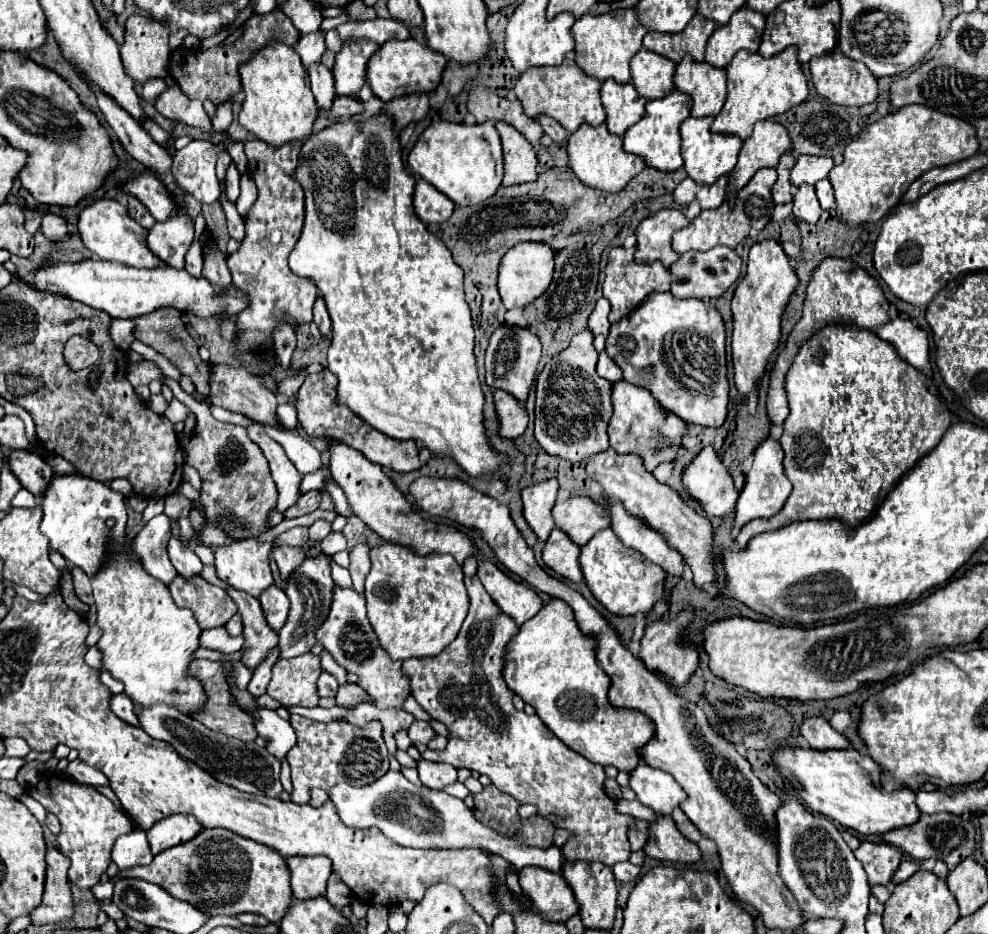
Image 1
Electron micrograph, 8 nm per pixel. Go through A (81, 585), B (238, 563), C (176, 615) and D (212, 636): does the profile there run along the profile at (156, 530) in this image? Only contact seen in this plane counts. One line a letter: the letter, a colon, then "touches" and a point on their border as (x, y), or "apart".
A: apart
B: apart
C: touches (144, 566)
D: apart

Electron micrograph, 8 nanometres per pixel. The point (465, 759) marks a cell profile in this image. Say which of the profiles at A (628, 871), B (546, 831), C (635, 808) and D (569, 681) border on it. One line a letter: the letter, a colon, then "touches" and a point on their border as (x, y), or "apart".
A: touches (618, 861)
B: touches (506, 793)
C: touches (622, 813)
D: touches (565, 743)

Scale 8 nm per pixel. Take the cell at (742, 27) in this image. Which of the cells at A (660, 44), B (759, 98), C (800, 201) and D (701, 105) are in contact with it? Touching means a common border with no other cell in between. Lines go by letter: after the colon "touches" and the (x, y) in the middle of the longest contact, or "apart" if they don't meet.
A: touches (706, 43)
B: touches (736, 54)
C: apart
D: touches (713, 65)

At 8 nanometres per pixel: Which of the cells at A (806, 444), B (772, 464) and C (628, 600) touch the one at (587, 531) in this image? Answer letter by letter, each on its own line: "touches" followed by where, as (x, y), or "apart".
A: apart
B: apart
C: touches (593, 535)

